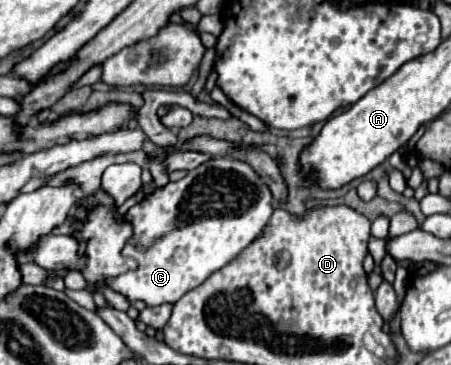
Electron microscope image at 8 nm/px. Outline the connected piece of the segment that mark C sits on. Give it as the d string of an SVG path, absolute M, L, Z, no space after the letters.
M232 157L208 159L184 179L156 187L128 209L124 219L132 223L132 237L122 255L136 259L138 269L108 277L106 285L130 303L144 301L150 307L174 303L250 245L270 221L272 211L272 193L248 163Z

